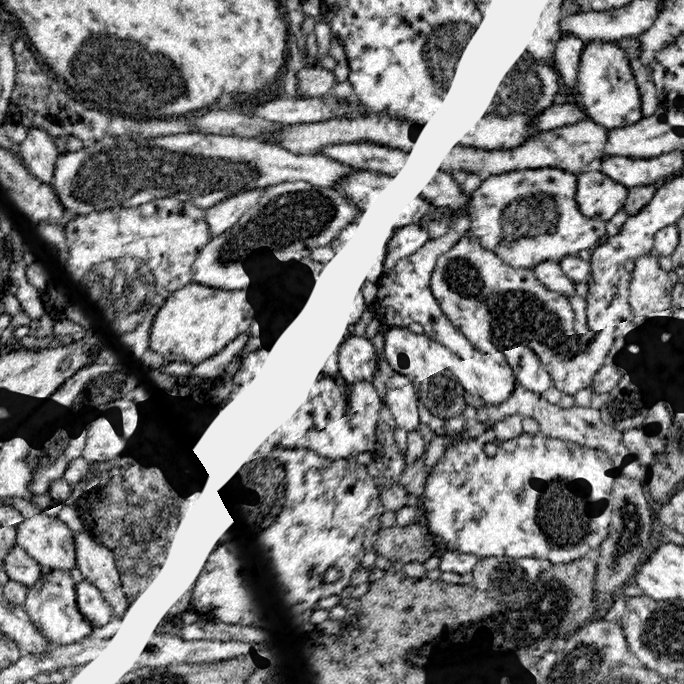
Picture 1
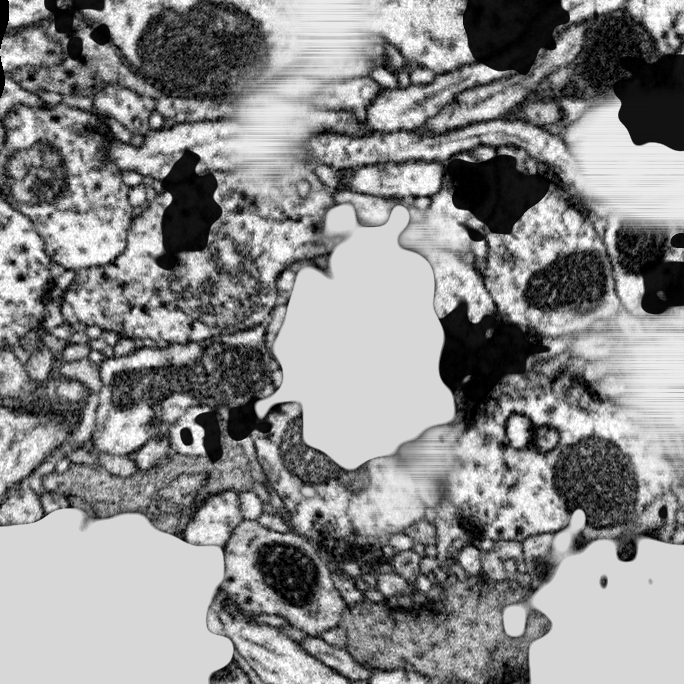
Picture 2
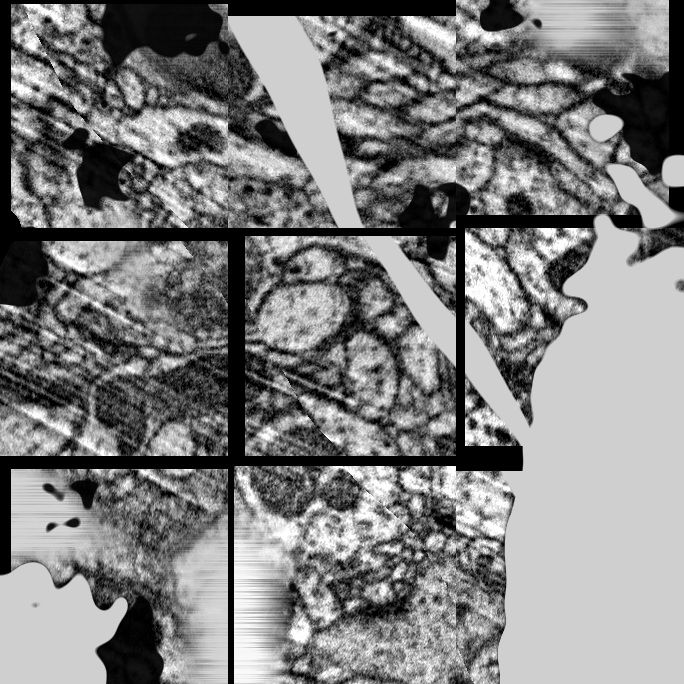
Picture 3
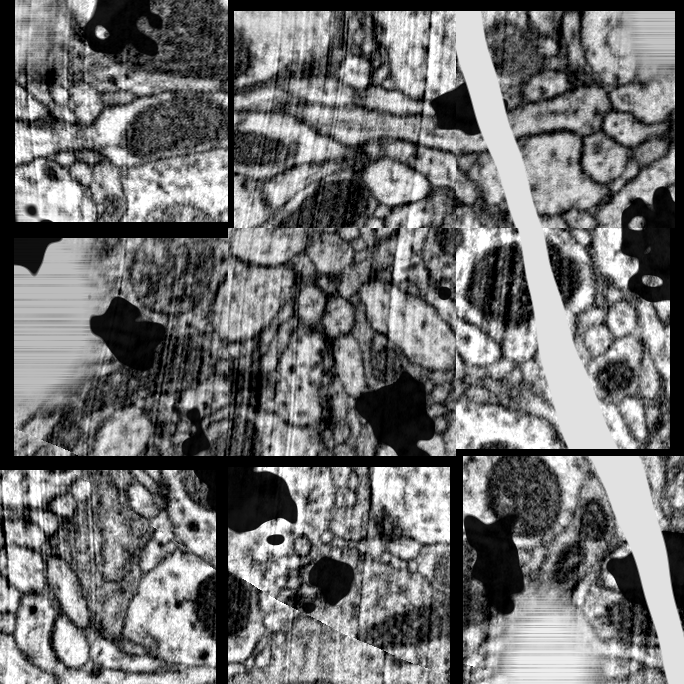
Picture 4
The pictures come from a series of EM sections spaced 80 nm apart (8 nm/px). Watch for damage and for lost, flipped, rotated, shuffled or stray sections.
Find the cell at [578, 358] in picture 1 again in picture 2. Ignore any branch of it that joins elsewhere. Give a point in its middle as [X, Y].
[543, 265]

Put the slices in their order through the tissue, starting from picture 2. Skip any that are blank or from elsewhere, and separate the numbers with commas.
2, 3, 4, 1

